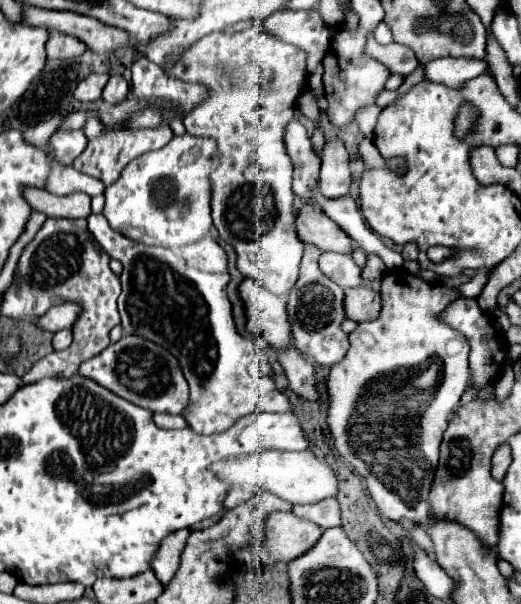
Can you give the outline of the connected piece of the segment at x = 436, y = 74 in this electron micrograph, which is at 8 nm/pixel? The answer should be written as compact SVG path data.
M437 58L421 66L423 78L429 82L439 82L451 88L463 86L467 80L485 72L483 60L465 60L465 58Z

